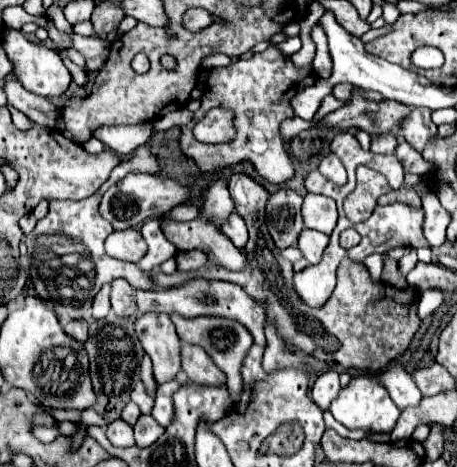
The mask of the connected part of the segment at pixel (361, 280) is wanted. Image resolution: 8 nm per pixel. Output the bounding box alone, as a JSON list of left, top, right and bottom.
[197,173,419,371]

